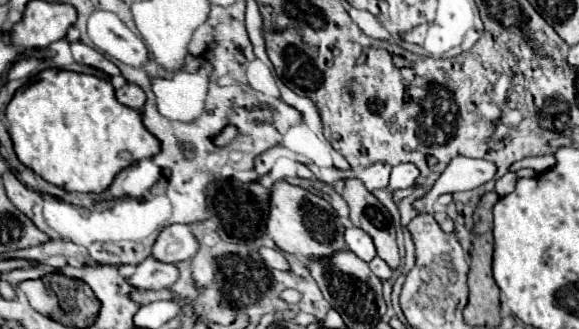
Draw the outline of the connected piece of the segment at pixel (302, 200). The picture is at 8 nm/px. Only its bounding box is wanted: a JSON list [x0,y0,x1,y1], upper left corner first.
[267,181,345,257]

